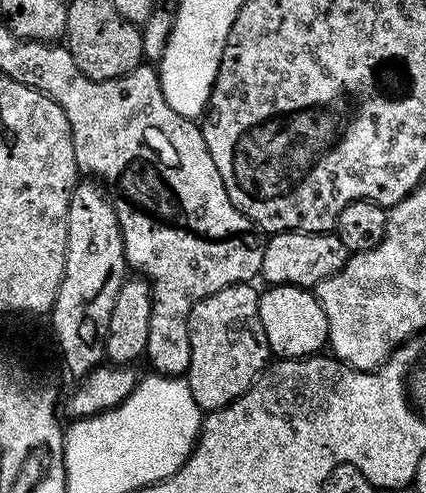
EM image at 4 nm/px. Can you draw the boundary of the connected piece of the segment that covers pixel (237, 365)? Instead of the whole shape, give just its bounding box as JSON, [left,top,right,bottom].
[187,282,271,405]

